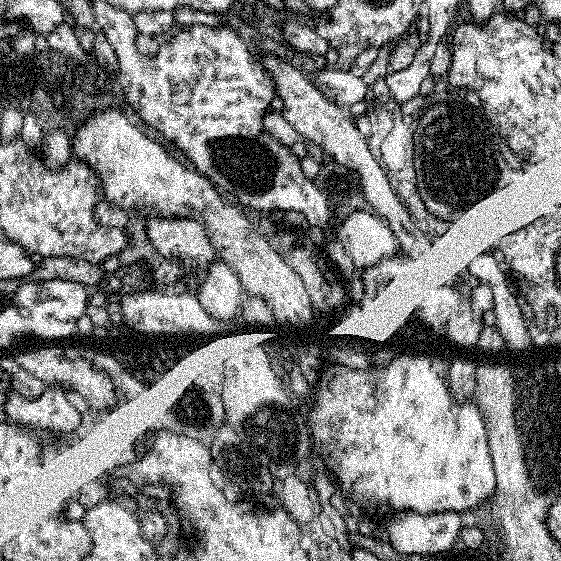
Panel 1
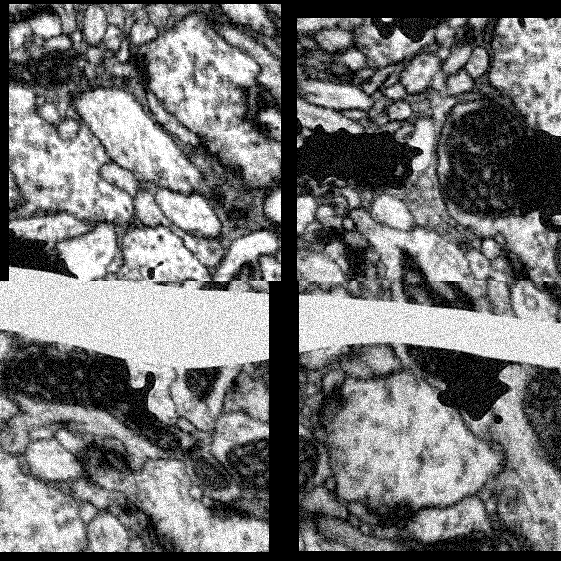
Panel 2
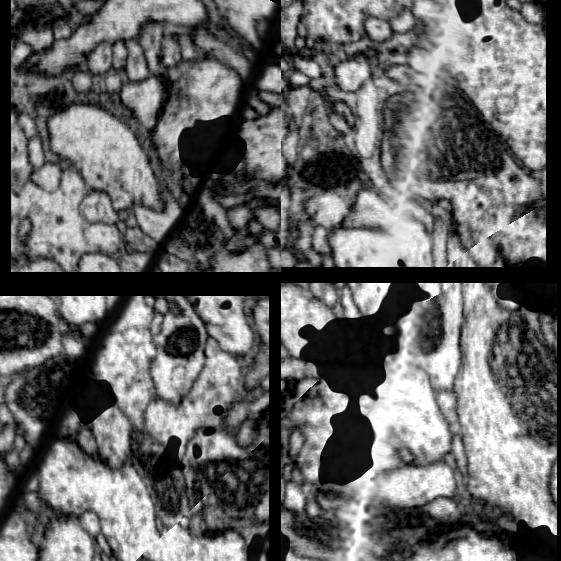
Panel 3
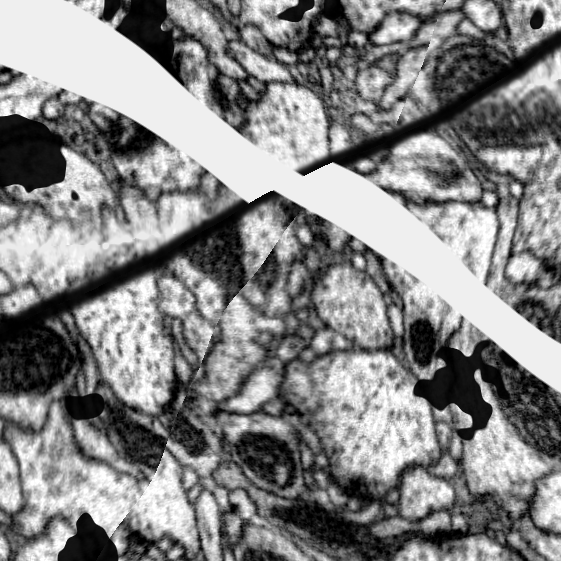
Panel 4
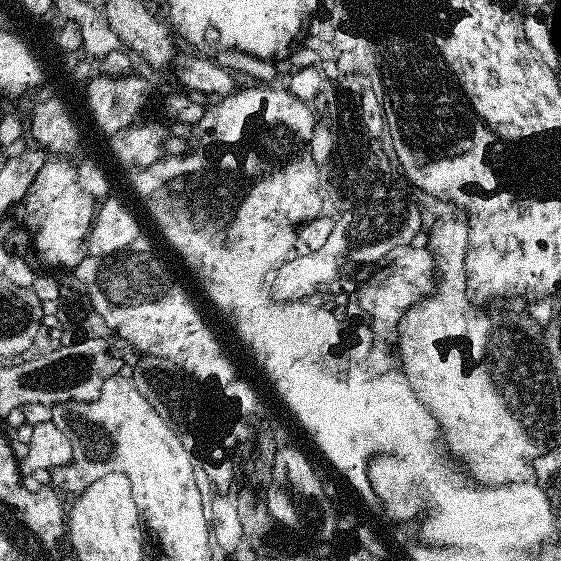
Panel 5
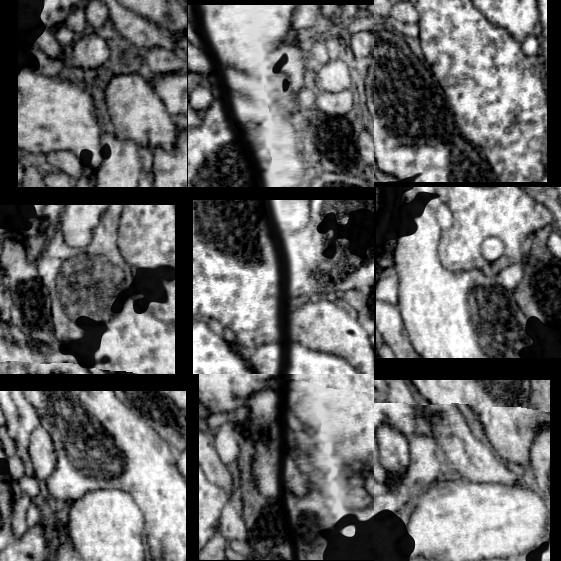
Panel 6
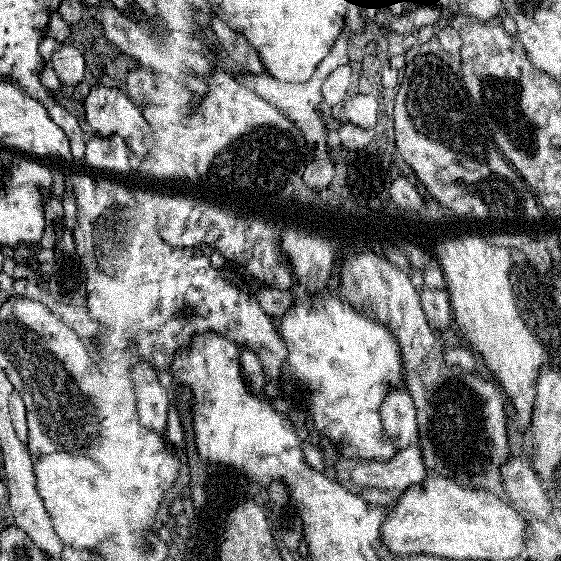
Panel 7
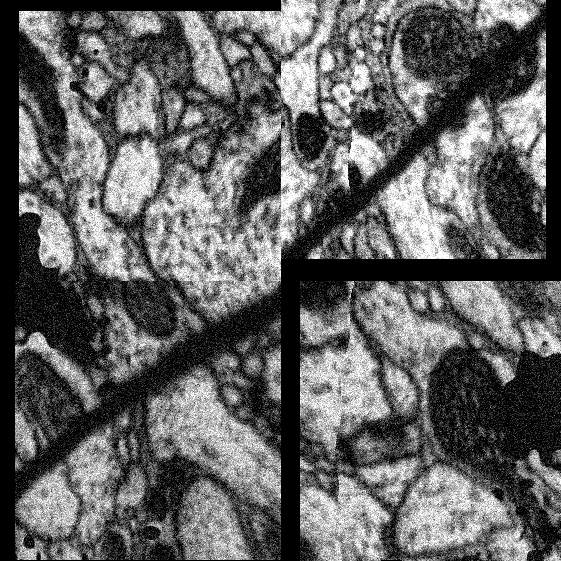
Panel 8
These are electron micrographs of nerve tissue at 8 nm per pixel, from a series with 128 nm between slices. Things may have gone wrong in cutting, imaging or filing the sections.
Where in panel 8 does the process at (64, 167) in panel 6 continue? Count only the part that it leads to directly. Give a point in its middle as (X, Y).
(53, 187)

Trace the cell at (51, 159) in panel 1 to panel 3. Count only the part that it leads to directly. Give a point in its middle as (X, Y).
(49, 175)

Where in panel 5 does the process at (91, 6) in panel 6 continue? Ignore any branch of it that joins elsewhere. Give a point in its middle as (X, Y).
(69, 37)

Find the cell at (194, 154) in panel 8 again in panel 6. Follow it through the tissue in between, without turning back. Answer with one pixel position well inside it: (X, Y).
(182, 92)

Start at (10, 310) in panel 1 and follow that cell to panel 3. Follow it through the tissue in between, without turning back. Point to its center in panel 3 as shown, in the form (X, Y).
(83, 300)

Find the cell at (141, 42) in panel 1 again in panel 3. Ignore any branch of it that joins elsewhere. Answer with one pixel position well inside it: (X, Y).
(151, 39)

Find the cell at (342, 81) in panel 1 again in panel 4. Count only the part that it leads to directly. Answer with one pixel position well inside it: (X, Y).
(258, 66)

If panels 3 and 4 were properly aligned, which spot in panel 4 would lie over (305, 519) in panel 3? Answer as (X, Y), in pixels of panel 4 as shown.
(330, 514)

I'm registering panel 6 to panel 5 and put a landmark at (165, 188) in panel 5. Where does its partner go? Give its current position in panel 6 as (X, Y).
(202, 164)

